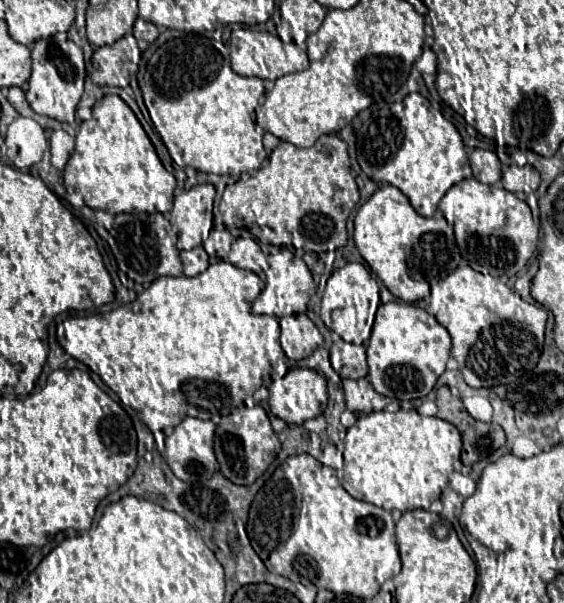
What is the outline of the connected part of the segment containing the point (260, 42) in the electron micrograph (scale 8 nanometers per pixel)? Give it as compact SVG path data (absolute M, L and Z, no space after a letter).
M282 20L285 26L277 31L279 37L266 31L252 31L249 27L240 24L227 25L227 28L231 29L231 34L229 43L226 44L226 53L228 53L228 59L230 59L230 67L238 75L260 77L260 79L272 79L274 81L282 75L304 71L306 67L309 67L307 46L306 49L298 49L296 44L289 43L290 41L294 42L292 29L290 29L288 21Z

